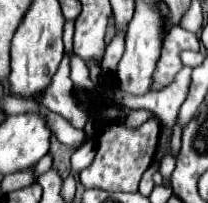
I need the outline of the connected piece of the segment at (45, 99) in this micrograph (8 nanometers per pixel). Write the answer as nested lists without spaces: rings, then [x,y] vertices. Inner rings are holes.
[[[65,54],[55,73],[53,83],[45,89],[45,95],[37,103],[63,115],[75,129],[83,129],[89,119],[89,113],[71,97],[73,81],[69,73],[71,73],[70,58]]]

